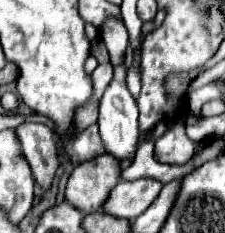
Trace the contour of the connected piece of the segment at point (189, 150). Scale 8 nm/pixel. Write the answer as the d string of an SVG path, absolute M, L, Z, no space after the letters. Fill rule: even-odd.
M174 124L164 136L156 140L156 160L166 164L184 164L192 158L196 144L186 136L184 124Z

